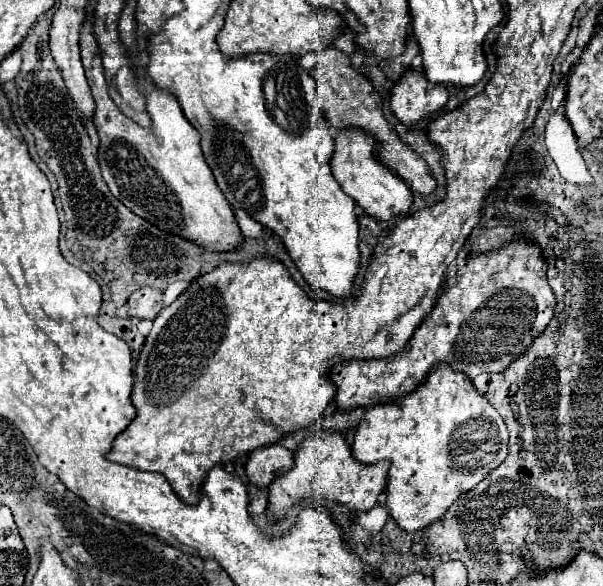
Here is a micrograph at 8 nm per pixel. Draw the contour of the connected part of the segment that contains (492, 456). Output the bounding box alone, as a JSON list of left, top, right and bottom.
[351,365,509,533]

